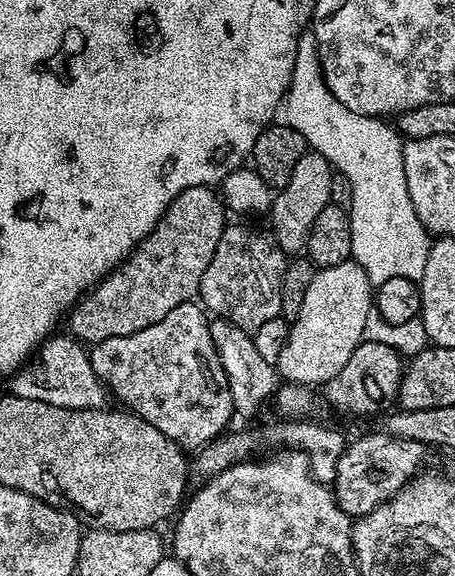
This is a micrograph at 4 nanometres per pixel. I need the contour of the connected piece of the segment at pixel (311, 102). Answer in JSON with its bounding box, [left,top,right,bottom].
[282,32,430,287]

